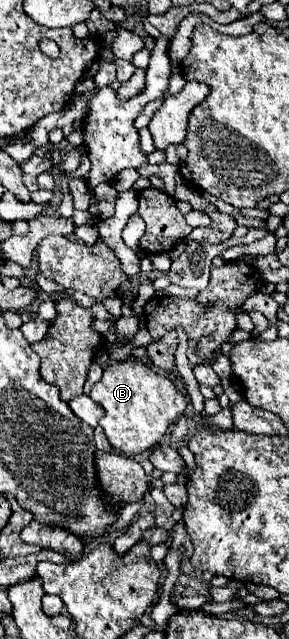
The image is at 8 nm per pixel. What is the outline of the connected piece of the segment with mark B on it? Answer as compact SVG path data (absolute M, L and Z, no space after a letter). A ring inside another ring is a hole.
M136 359L108 365L102 373L102 379L92 387L90 397L106 409L100 425L104 427L112 449L128 457L150 451L156 443L160 443L170 425L184 413L188 405L186 395L180 393L170 379Z

